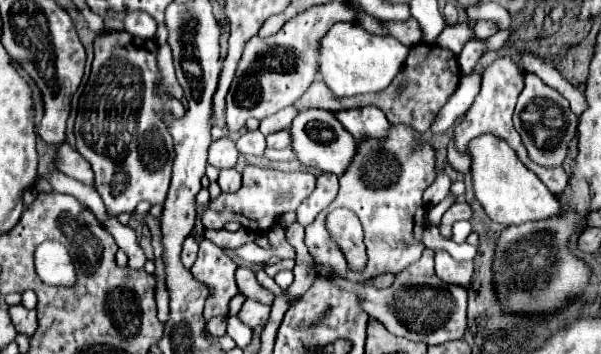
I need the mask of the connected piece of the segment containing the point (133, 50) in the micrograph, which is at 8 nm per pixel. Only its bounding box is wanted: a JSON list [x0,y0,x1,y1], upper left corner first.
[75,31,185,215]

